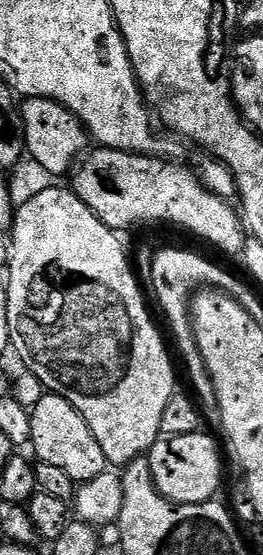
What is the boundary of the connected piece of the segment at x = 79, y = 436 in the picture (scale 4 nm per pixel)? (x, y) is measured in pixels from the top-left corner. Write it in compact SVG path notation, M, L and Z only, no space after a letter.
M52 391L44 394L31 409L31 449L37 452L36 460L40 463L51 463L51 467L60 467L67 471L68 480L73 483L90 481L95 475L106 472L107 462L103 455L103 447L91 435L91 427L75 411L67 399Z

